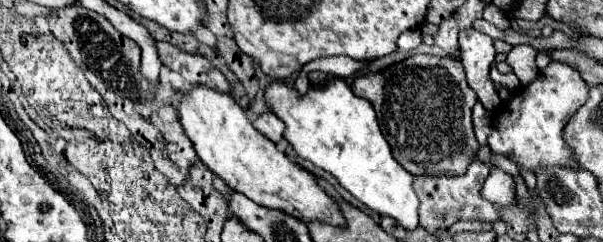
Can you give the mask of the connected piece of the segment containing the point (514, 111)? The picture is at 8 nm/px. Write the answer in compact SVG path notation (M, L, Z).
M551 62L547 72L541 72L529 86L523 86L519 94L493 116L493 130L487 138L489 148L495 154L507 156L519 168L535 173L537 168L583 168L571 148L563 140L563 128L569 116L587 100L587 82L567 64Z

